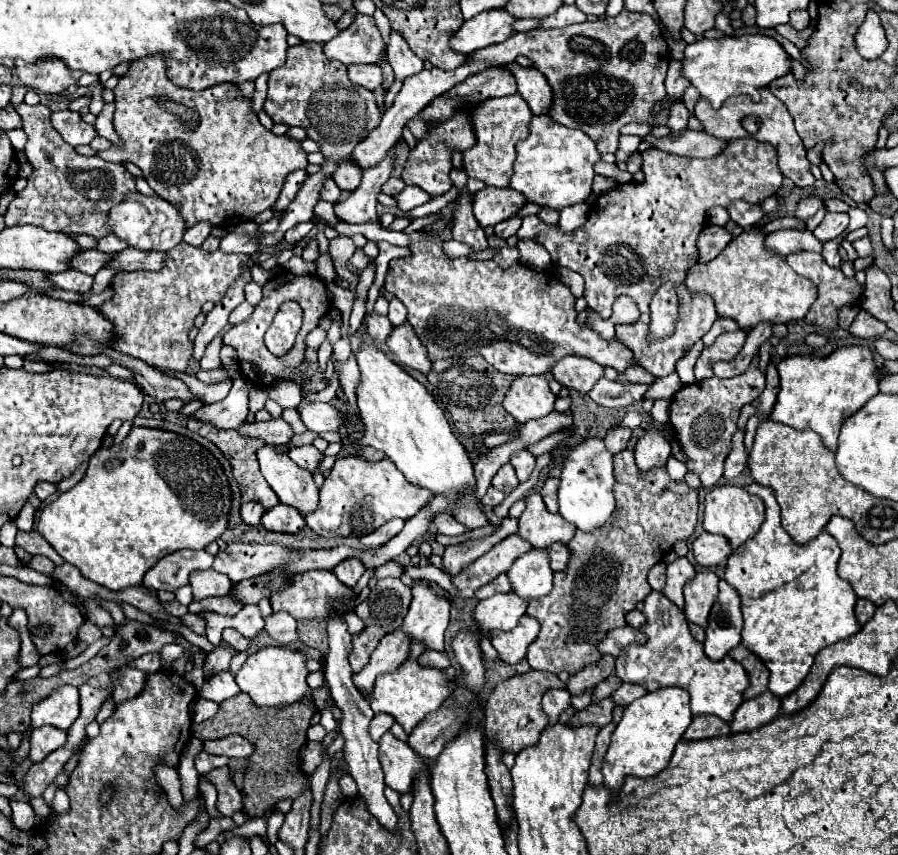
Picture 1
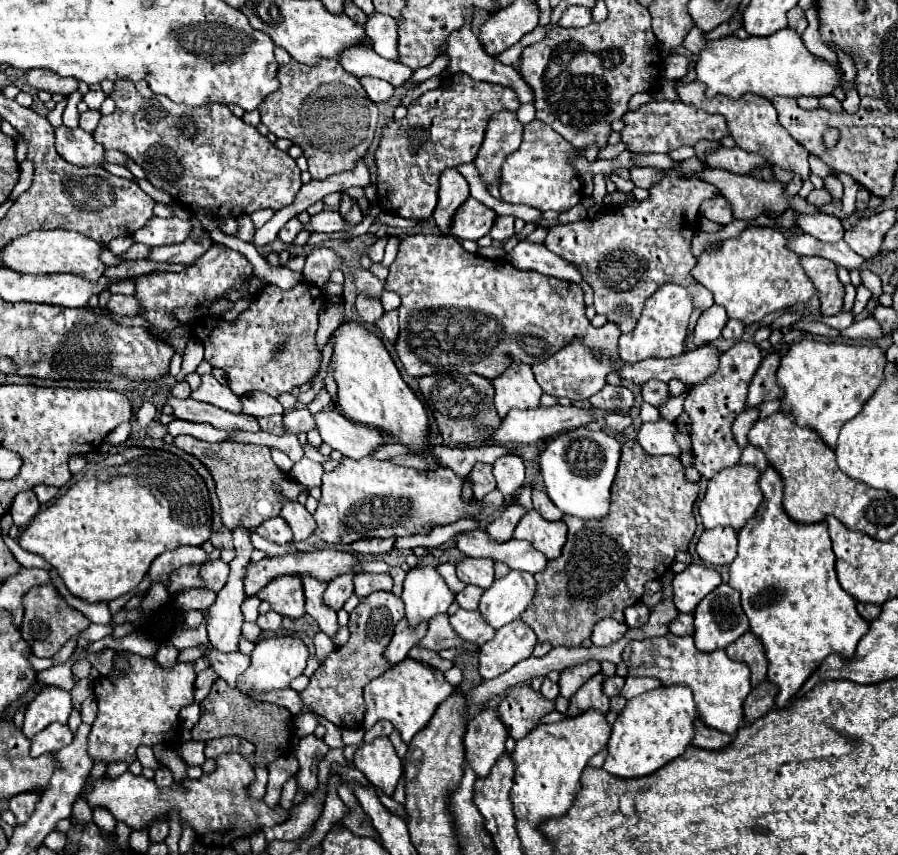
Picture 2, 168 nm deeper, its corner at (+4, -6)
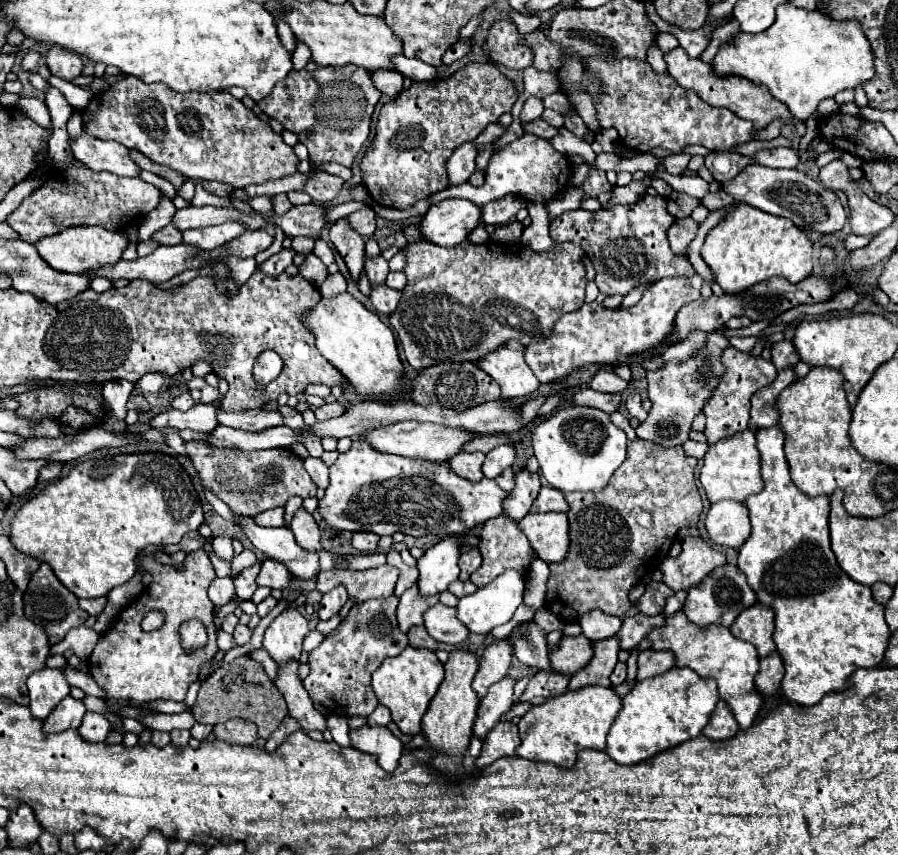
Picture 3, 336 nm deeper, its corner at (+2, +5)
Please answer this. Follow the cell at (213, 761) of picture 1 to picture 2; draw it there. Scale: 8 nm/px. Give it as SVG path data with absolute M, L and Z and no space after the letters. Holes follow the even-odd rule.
M186 741L180 745L180 757L188 763L188 765L202 765L206 761L204 757L204 741Z

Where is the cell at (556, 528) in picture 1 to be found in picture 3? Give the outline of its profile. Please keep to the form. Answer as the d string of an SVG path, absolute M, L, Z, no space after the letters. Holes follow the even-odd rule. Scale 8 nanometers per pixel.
M564 512L526 514L518 522L530 546L544 562L562 562L568 552L568 516Z

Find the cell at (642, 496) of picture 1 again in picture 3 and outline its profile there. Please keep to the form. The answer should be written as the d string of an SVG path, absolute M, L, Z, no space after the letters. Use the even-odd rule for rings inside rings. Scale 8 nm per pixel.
M636 438L628 442L628 454L622 466L612 474L606 490L598 494L564 494L570 506L570 550L566 562L550 564L548 596L546 610L554 616L560 616L564 622L576 622L582 614L598 608L606 614L624 618L632 608L628 592L650 572L654 570L668 550L680 530L680 526L696 528L698 516L702 512L702 500L694 482L694 470L698 460L688 458L682 446L662 448L658 444Z

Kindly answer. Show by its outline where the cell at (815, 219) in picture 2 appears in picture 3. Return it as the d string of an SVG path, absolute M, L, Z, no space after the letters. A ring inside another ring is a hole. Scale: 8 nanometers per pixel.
M758 164L746 166L734 180L724 182L722 190L728 192L736 202L750 204L762 212L790 218L802 230L818 230L822 234L832 234L842 230L846 222L846 212L836 196L836 192L822 188L816 180L808 178L800 170L774 170Z

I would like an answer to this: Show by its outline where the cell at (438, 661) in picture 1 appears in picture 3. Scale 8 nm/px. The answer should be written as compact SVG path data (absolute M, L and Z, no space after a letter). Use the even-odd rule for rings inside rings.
M424 626L410 628L408 640L410 640L410 646L414 646L414 648L428 648L432 652L436 652L436 648L438 648L438 642L428 634L428 630Z

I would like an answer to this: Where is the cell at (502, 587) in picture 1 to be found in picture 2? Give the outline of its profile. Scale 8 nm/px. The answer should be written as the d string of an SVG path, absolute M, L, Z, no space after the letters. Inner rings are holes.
M466 585L466 589L456 595L456 601L462 609L476 609L482 593L484 593L484 589L480 589L476 585Z

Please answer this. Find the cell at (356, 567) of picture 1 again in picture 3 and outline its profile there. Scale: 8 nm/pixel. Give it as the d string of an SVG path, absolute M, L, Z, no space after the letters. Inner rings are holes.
M336 586L330 592L326 592L320 602L320 612L318 612L320 620L332 618L346 604L346 600L348 600L348 592L344 586Z

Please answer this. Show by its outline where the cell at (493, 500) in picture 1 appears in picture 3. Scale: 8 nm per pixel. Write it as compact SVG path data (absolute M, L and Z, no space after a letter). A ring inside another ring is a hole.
M504 470L500 476L494 478L494 482L502 488L502 490L512 490L514 488L514 472L512 470Z

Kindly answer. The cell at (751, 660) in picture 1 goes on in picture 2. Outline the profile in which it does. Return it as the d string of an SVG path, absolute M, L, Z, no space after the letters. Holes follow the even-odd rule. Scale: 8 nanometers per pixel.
M744 633L744 637L738 637L732 645L726 649L728 657L734 661L742 661L750 667L752 671L752 685L758 685L760 681L766 679L766 669L768 669L768 659L764 653L762 641L754 633Z

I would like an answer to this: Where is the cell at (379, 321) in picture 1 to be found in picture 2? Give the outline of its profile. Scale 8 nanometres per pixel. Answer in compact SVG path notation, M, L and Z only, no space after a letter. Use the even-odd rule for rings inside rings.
M360 293L358 299L356 299L356 311L358 311L360 319L366 321L366 323L374 323L374 321L380 319L380 315L384 313L384 309L382 309L378 297L362 295L362 293Z

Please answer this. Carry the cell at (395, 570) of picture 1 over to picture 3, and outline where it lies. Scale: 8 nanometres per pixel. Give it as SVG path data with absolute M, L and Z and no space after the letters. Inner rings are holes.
M382 564L370 570L330 570L320 572L316 580L318 592L328 592L338 584L344 584L348 594L356 598L356 602L364 602L370 598L386 598L394 592L394 584L398 580L398 570L390 564Z

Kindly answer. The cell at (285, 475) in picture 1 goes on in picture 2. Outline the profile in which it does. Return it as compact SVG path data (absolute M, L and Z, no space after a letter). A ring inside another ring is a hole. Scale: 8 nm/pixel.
M284 501L284 509L282 509L280 517L290 525L292 535L294 535L292 537L294 543L308 539L314 533L314 529L316 529L314 517L300 503L288 503L288 501Z

